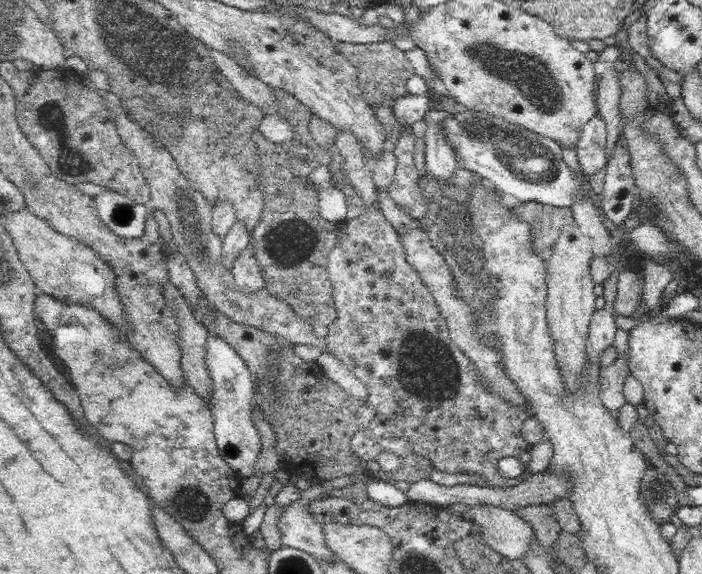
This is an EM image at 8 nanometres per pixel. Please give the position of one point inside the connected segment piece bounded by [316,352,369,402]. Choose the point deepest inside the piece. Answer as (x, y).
(334, 370)

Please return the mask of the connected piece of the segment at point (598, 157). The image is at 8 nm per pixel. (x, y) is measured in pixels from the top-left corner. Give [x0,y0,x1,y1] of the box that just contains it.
[574,114,606,178]

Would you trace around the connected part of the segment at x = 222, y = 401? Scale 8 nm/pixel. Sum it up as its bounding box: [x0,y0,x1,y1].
[205,334,261,478]

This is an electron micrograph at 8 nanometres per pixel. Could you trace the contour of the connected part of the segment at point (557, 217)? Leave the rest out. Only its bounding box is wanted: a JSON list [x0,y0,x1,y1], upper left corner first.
[510,202,574,256]

